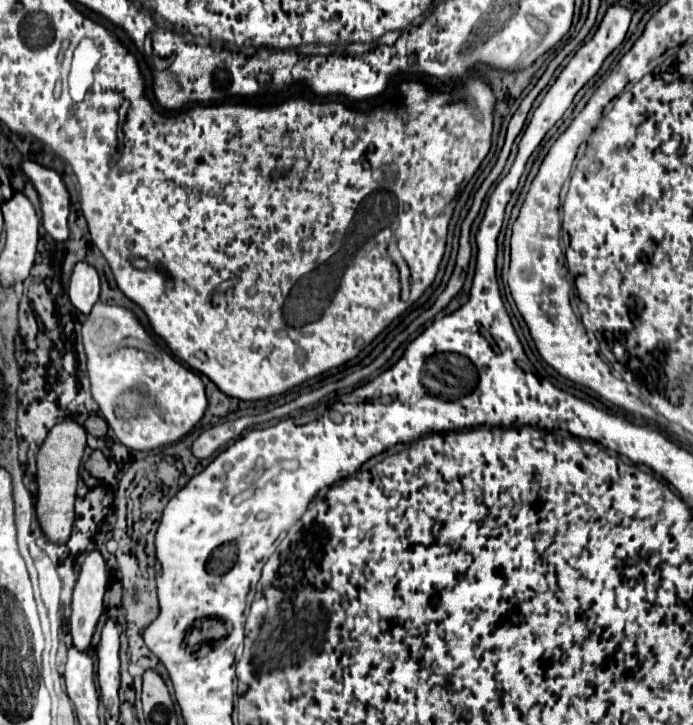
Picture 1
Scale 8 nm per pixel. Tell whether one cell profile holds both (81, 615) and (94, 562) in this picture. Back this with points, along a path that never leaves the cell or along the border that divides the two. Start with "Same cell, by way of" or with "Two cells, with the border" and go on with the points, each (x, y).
Same cell, by way of (85, 589)

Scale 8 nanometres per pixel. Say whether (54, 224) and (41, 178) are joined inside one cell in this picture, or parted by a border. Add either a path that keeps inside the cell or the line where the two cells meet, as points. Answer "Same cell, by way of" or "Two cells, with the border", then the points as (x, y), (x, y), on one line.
Same cell, by way of (53, 199)

